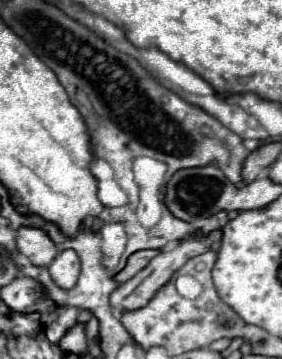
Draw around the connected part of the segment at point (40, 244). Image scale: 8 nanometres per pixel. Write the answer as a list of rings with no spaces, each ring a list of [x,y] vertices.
[[[34,227],[18,229],[16,247],[22,255],[30,259],[32,265],[40,265],[40,267],[46,267],[58,255],[52,239],[42,229],[34,229]]]

